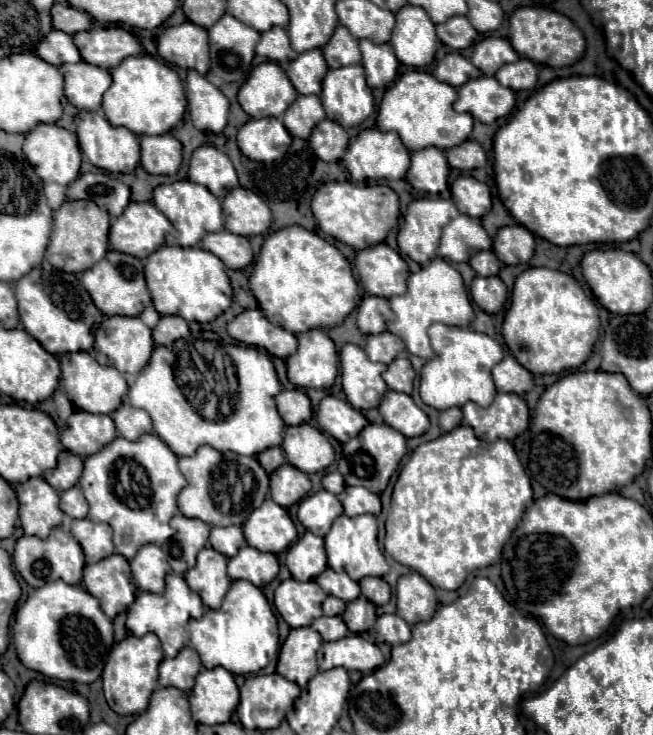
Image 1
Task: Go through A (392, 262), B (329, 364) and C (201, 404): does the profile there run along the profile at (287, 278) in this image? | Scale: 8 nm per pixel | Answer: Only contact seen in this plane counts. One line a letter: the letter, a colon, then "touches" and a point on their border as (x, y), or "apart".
A: touches (356, 276)
B: touches (312, 329)
C: apart

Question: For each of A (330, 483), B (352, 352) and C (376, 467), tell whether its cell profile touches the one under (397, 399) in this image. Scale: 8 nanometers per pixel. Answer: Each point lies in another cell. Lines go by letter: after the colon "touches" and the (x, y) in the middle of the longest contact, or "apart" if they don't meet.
A: apart
B: touches (381, 398)
C: touches (396, 429)

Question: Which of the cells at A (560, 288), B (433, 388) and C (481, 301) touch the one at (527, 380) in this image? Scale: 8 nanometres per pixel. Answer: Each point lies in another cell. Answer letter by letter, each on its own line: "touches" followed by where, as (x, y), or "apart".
A: touches (522, 366)
B: touches (491, 373)
C: apart

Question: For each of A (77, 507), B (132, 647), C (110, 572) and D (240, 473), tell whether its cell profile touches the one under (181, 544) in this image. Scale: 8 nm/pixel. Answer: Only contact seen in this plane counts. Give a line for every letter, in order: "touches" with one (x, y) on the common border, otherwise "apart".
A: apart
B: apart
C: apart
D: touches (196, 518)

